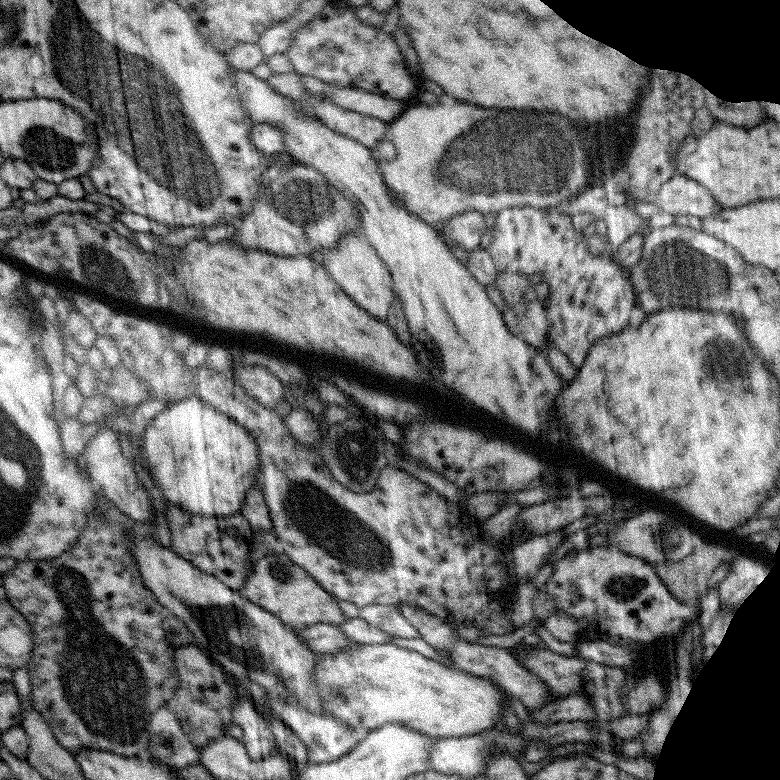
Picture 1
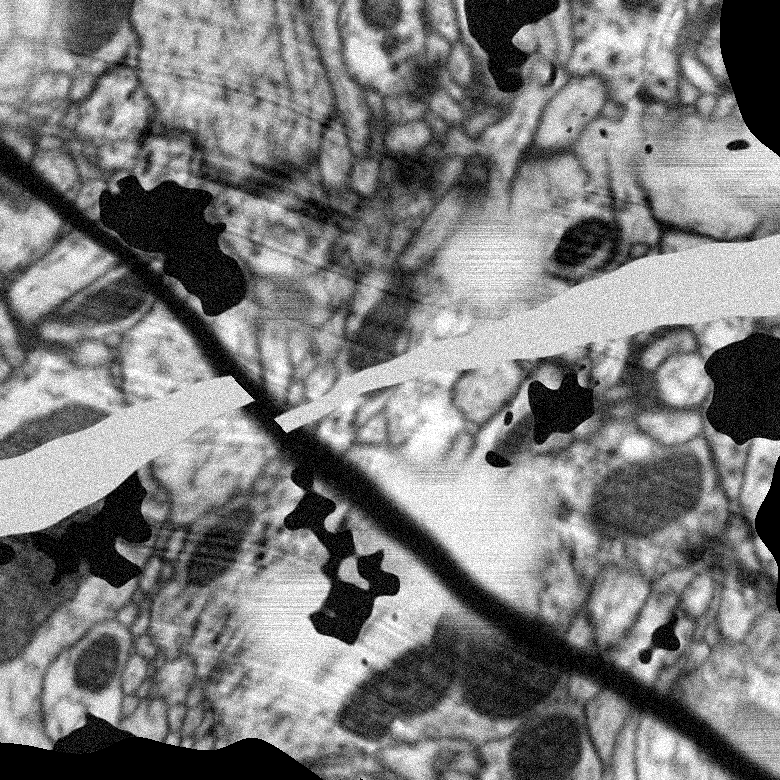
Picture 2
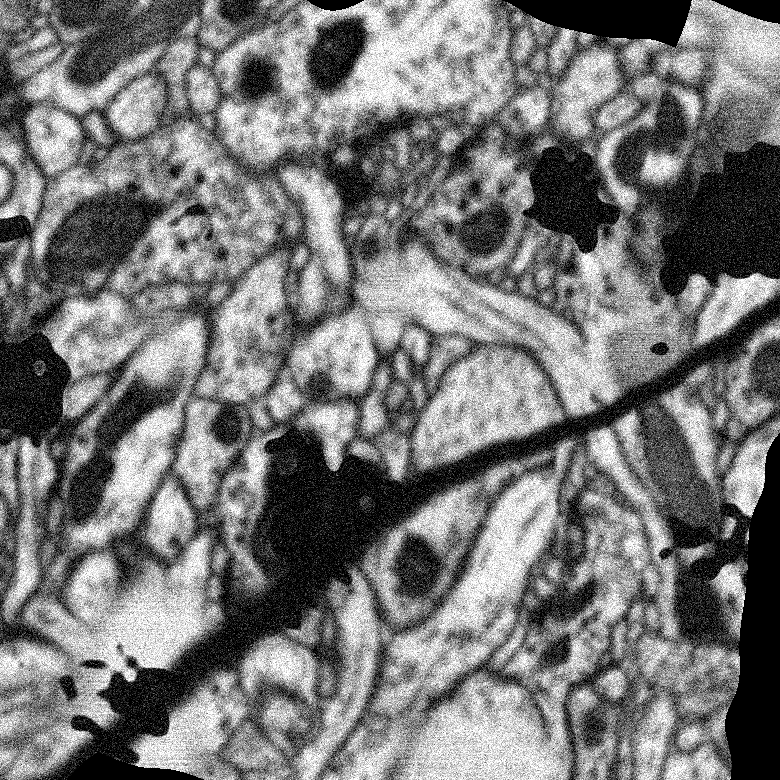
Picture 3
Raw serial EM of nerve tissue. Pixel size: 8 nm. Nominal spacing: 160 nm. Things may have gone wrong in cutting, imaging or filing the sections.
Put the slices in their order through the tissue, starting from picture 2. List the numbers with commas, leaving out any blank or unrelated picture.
2, 1, 3

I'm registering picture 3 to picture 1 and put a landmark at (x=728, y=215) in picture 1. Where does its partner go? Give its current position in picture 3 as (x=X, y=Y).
(x=644, y=757)

